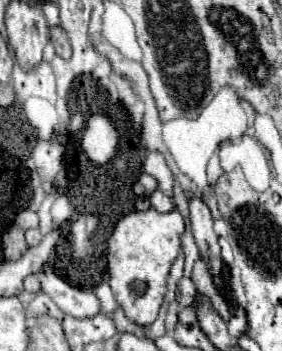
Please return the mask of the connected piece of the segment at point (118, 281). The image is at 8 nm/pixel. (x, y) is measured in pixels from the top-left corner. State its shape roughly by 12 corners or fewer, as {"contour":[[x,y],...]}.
{"contour":[[151,207],[120,217],[109,286],[139,326],[157,318],[183,216]]}

